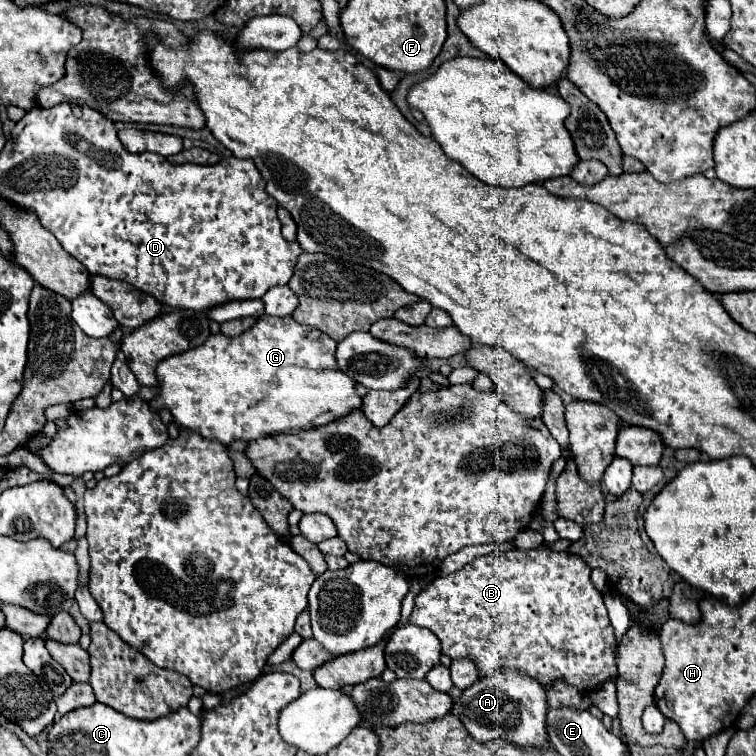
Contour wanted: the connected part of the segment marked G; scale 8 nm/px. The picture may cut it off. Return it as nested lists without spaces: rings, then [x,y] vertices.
[[[264,315],[240,337],[230,339],[222,333],[210,335],[204,345],[162,359],[156,369],[158,397],[150,401],[150,407],[156,413],[160,409],[170,409],[180,427],[194,429],[202,437],[218,439],[224,445],[230,445],[236,439],[252,441],[266,435],[298,433],[320,427],[362,405],[354,381],[338,369],[334,351],[336,343],[326,333],[298,325],[292,317]]]

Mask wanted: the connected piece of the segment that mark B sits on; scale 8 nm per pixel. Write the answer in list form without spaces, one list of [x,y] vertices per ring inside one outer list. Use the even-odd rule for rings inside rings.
[[[546,545],[530,551],[492,551],[456,573],[430,581],[414,599],[410,623],[436,633],[442,655],[448,655],[452,661],[466,657],[476,663],[480,677],[508,667],[534,677],[546,691],[558,679],[578,691],[590,691],[606,681],[616,681],[614,629],[602,593],[594,587],[590,573],[592,569],[580,557],[566,551],[552,551]]]

